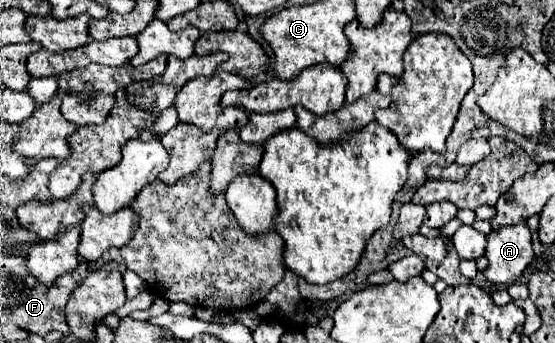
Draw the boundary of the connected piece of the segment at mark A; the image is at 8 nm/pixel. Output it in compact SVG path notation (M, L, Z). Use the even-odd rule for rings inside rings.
M526 221L512 227L500 227L500 231L488 233L486 255L488 267L482 271L490 283L514 283L520 279L524 269L532 263L532 231Z

